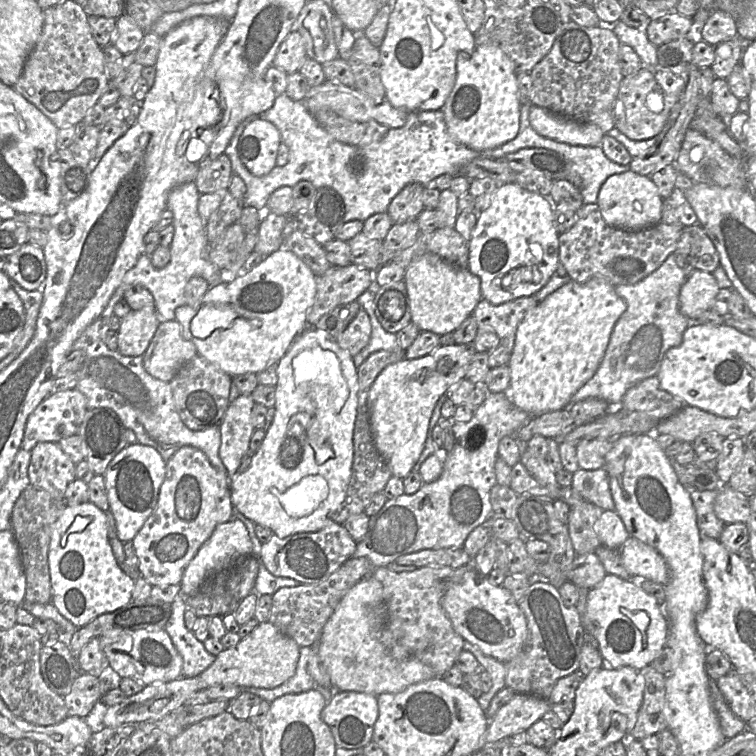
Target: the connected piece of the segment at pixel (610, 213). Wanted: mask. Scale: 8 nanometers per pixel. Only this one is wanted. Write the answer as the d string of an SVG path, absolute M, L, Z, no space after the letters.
M630 170L609 176L602 184L597 203L605 222L616 228L639 231L661 222L663 199L650 177Z

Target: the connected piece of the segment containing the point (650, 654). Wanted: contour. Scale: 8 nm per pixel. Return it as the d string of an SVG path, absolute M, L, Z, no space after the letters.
M608 574L587 595L583 625L610 668L631 667L637 671L657 659L668 640L668 618L657 599L646 593L637 579L624 580Z

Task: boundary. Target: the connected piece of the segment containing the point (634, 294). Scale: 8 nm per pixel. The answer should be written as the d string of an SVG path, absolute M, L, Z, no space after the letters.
M673 253L641 281L615 286L615 292L626 301L627 309L613 328L596 373L576 391L570 403L599 398L614 408L621 405L624 395L631 387L657 375L665 353L682 342L684 331L692 323L679 309L679 292L686 278L676 264Z

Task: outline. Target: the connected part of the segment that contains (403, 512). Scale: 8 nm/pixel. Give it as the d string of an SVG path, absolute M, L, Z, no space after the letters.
M498 392L498 393L491 393L490 396L479 406L475 409L474 415L468 422L455 422L452 426L453 434L455 437L454 445L450 452L446 453L442 448L439 448L438 445L432 438L432 432L428 432L427 440L425 442L425 447L423 452L421 453L418 461L416 462L415 466L413 467L412 471L419 472L419 469L422 463L432 454L437 454L440 459L443 461L443 471L441 476L432 483L424 483L421 488L414 494L406 495L405 493L400 495L394 499L388 499L385 505L381 508L381 510L376 513L375 515L371 516L369 519L369 526L367 533L365 534L364 538L358 542L356 551L353 555L355 558L365 557L367 558L371 564L374 566L375 569L378 567L387 566L390 570L395 571L396 567L401 567L404 565L398 565L393 563L398 557L401 557L405 554L415 553L420 550L424 549L442 549L442 548L463 548L464 542L468 535L471 533L479 525L484 524L493 514L492 512L492 504L491 504L491 490L493 486L496 484L496 473L495 473L495 464L498 458L498 446L499 442L502 438L507 435L516 435L518 429L524 425L527 421L532 418L532 415L527 413L526 411L516 407L512 401L510 400L509 396L505 392Z

